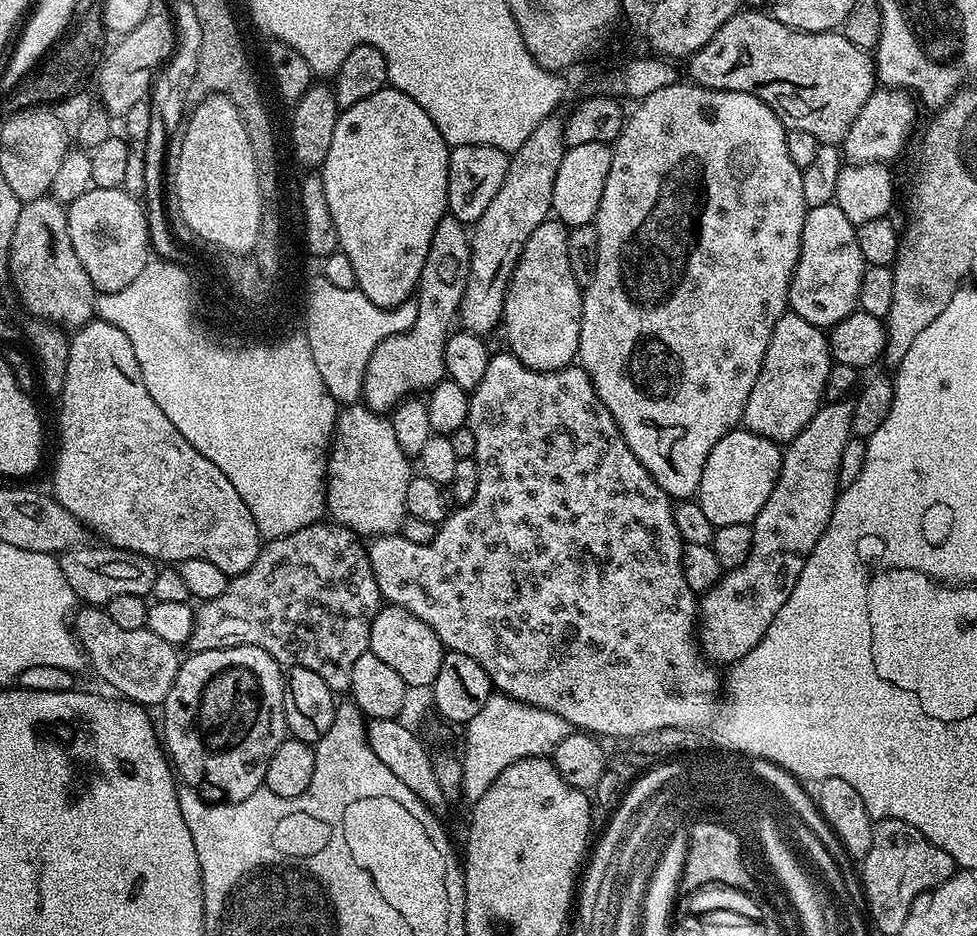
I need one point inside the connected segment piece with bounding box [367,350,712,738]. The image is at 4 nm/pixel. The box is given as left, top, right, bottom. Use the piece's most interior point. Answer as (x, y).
(562, 578)

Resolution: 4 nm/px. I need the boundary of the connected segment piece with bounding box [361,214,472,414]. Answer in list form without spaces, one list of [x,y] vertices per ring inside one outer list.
[[[446,214],[435,227],[417,284],[417,316],[407,330],[380,340],[365,364],[361,399],[372,412],[382,414],[391,411],[403,398],[418,394],[422,389],[431,389],[445,377],[445,342],[452,328],[450,320],[457,317],[464,297],[471,257],[471,237],[467,227]]]

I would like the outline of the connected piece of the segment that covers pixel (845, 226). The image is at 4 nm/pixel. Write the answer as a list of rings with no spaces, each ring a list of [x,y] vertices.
[[[833,202],[826,206],[809,208],[802,226],[800,257],[788,291],[788,308],[806,318],[806,322],[810,322],[816,328],[831,329],[832,325],[842,322],[842,318],[857,311],[860,302],[860,283],[864,277],[865,267],[862,250],[858,250],[856,225],[850,222],[850,218],[846,218],[846,214],[842,214],[840,207]]]

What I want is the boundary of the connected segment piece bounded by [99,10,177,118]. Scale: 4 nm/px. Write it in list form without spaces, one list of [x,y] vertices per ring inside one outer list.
[[[153,10],[146,18],[142,18],[139,26],[123,33],[117,40],[120,41],[113,46],[112,53],[105,58],[104,65],[100,68],[99,103],[106,109],[108,116],[123,118],[126,110],[134,106],[134,102],[149,95],[157,75],[156,67],[161,63],[160,68],[173,55],[177,45],[173,17],[167,11]]]

